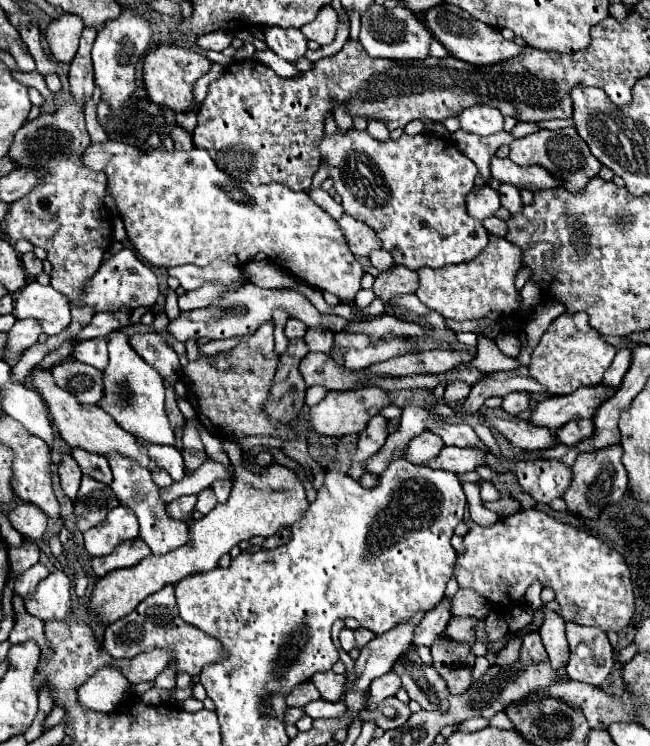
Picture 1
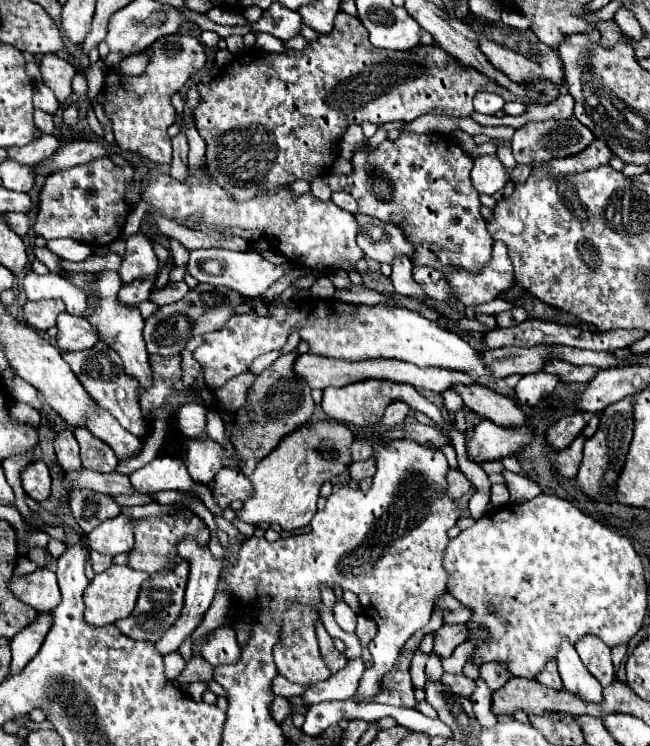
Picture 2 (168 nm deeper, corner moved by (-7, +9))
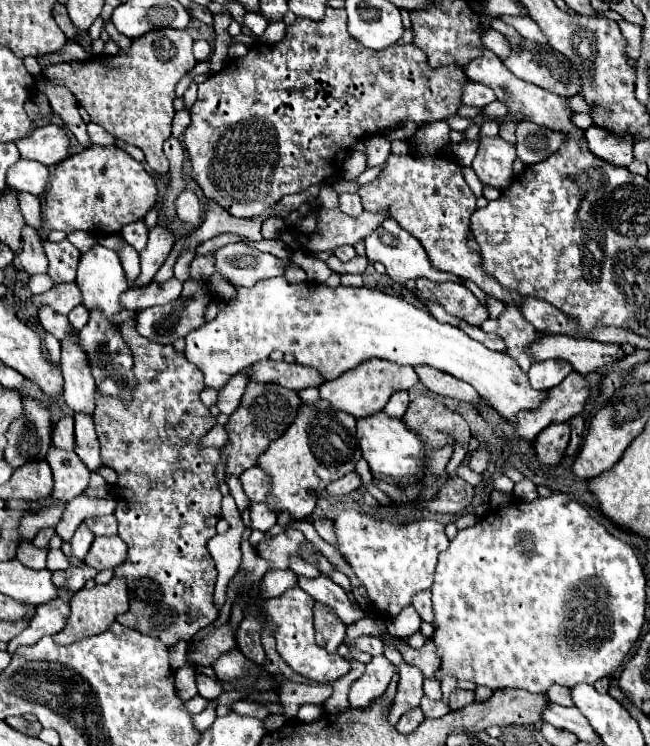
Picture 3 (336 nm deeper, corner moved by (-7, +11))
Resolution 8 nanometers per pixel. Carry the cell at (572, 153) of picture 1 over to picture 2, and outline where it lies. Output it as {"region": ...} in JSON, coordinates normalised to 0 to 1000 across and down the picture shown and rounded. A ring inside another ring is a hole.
{"region":[[[885,157],[878,160],[857,160],[857,162],[817,162],[805,170],[798,170],[789,181],[789,210],[795,213],[795,218],[826,218],[826,216],[842,216],[851,210],[878,210],[888,208],[891,202],[900,202],[900,197],[906,197],[912,192],[912,181],[909,176],[891,165]]]}

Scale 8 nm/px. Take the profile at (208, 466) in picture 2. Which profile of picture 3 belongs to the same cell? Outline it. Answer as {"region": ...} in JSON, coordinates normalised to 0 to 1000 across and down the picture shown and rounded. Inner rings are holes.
{"region":[[[331,570],[312,588],[309,597],[315,599],[343,599],[349,594],[349,578],[343,570]]]}

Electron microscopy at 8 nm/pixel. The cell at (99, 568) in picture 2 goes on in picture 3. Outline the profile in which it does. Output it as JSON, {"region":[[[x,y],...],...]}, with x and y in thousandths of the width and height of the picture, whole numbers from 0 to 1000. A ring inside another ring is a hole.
{"region":[[[128,757],[125,763],[122,760],[106,760],[103,765],[85,765],[78,779],[85,779],[85,787],[100,787],[100,790],[109,790],[109,795],[118,795],[122,790],[128,790],[131,779],[143,776],[149,771],[149,765],[137,757]]]}

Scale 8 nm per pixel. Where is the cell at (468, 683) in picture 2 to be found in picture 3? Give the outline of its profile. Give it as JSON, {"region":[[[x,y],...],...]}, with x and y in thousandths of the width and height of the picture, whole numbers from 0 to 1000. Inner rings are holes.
{"region":[[[700,924],[694,929],[694,937],[691,937],[691,948],[694,953],[703,953],[703,950],[712,950],[718,948],[722,942],[728,942],[728,926],[712,926],[712,924]]]}

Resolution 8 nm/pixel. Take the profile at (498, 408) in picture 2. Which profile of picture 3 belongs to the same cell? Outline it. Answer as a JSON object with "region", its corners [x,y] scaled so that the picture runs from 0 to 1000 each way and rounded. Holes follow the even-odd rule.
{"region":[[[642,489],[638,500],[645,503],[645,511],[660,524],[666,524],[672,529],[697,532],[697,535],[706,535],[706,538],[728,538],[728,540],[743,538],[722,513],[715,513],[709,508],[700,508],[691,500],[682,500],[675,495],[663,495],[660,489]]]}

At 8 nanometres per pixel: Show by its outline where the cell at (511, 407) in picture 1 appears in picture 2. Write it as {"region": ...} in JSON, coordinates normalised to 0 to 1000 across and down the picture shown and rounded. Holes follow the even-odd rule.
{"region":[[[817,500],[802,505],[802,511],[792,519],[792,529],[795,529],[795,540],[814,551],[817,546],[823,546],[829,538],[835,538],[842,529],[848,529],[854,524],[860,513],[857,503],[845,503],[845,500]]]}

